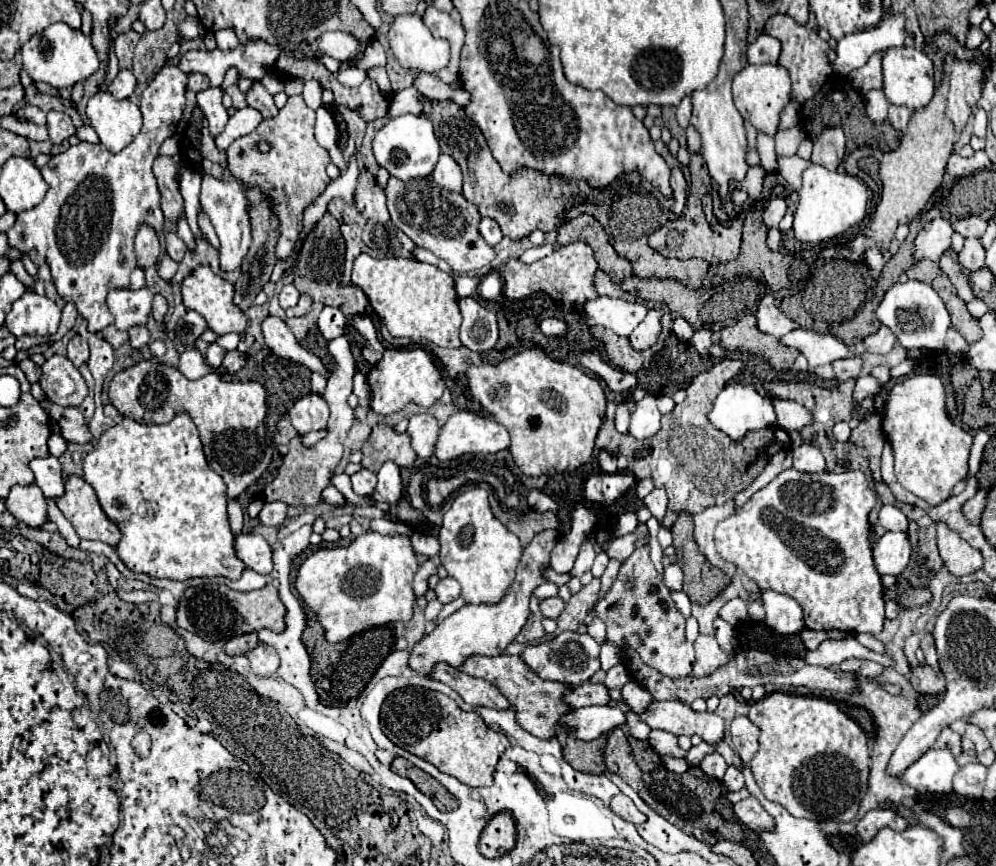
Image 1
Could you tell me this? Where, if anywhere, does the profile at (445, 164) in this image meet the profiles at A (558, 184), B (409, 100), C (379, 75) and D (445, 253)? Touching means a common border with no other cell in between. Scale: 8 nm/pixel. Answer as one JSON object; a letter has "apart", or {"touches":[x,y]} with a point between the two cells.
{"A":{"touches":[458,165]},"B":"apart","C":"apart","D":{"touches":[443,188]}}

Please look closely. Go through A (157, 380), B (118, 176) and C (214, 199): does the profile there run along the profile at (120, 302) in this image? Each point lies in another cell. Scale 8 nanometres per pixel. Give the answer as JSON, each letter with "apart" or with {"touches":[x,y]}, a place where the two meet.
{"A":"apart","B":{"touches":[106,302]},"C":"apart"}

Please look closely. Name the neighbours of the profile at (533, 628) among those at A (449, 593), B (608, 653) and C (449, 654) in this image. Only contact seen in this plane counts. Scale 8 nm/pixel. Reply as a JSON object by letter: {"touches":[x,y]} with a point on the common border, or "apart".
{"A":"apart","B":"apart","C":{"touches":[527,618]}}

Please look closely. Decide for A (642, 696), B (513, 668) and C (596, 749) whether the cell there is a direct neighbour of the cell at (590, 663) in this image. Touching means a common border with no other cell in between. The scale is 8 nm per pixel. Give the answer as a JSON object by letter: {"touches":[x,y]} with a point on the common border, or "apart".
{"A":"apart","B":{"touches":[537,673]},"C":"apart"}

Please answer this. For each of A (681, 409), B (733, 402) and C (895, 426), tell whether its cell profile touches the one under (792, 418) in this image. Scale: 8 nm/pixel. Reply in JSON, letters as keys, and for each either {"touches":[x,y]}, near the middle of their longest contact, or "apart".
{"A":{"touches":[783,429]},"B":{"touches":[775,412]},"C":"apart"}

